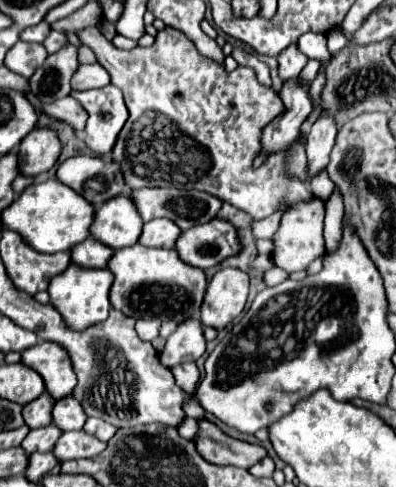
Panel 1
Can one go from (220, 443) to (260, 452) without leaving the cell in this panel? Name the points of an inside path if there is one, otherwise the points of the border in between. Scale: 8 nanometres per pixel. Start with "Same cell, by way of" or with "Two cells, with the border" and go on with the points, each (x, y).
Same cell, by way of (240, 449)

